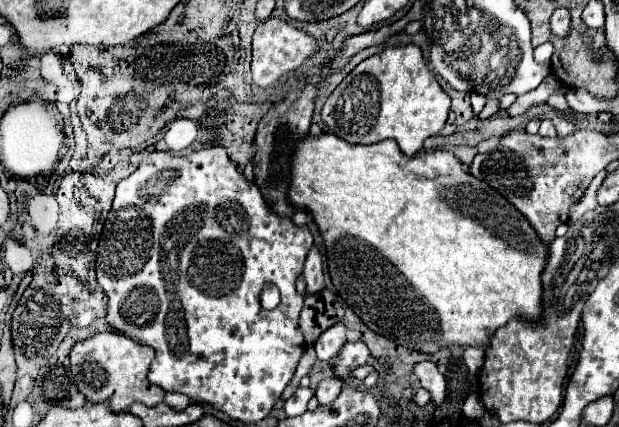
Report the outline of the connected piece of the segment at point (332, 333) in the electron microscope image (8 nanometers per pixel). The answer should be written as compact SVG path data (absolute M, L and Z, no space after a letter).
M337 322L335 326L327 328L315 342L315 352L317 352L317 358L319 360L325 360L325 362L331 362L339 352L341 348L345 346L347 342L347 328L343 326L343 322Z

